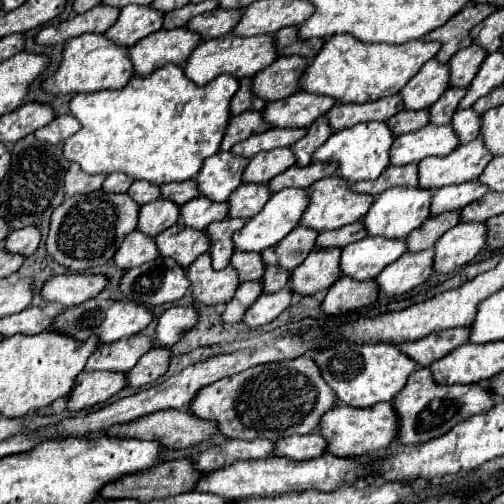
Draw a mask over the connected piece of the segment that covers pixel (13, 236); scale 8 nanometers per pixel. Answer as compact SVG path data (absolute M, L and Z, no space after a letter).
M24 227L12 231L2 245L8 253L18 253L28 257L38 249L38 243L40 243L40 231L36 227Z

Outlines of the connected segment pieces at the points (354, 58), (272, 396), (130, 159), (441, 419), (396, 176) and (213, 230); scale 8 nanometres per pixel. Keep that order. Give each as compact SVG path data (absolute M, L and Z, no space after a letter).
M350 35L328 39L300 77L300 91L328 95L340 103L368 103L398 93L416 71L440 49L438 41L410 41L402 47L362 47Z
M302 355L296 359L284 359L284 361L274 361L274 363L264 363L250 367L246 371L240 371L236 375L224 377L212 385L202 387L202 391L196 395L190 411L198 415L200 419L210 419L218 421L222 427L220 433L224 433L230 439L284 439L290 435L308 435L312 431L320 429L320 419L326 411L330 411L336 405L336 395L324 381L318 365L314 363L312 357Z
M166 65L150 77L132 77L124 89L78 93L70 101L70 113L80 121L80 131L68 137L62 145L62 155L70 163L78 163L84 173L110 175L126 173L132 179L150 181L154 185L194 179L202 161L214 155L220 147L224 129L230 119L228 103L238 89L232 75L220 75L212 83L198 87L184 77L180 65Z
M418 367L402 389L402 395L394 399L394 407L400 417L398 441L404 445L422 445L430 439L436 439L438 435L444 435L446 431L450 431L450 427L466 421L472 415L488 413L494 403L494 393L490 391L488 381L468 385L442 385L434 381L432 371L428 367Z
M416 163L412 165L402 165L402 167L386 167L382 175L374 181L358 181L352 183L350 189L354 193L366 193L366 195L380 195L386 189L392 187L416 187Z
M224 219L218 223L208 225L204 231L210 237L210 257L212 257L212 267L216 271L224 269L230 263L230 255L234 253L232 247L232 235L234 231L242 229L246 223L246 219Z

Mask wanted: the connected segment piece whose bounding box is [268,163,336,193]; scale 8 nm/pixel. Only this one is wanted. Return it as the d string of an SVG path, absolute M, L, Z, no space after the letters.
M310 163L306 167L290 167L282 175L276 175L274 179L270 179L268 187L270 187L270 193L278 193L280 189L286 189L286 187L306 189L314 181L330 175L336 175L332 163Z

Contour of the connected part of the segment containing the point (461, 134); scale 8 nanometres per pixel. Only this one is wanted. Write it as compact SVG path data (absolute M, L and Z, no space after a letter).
M472 109L454 113L450 127L454 129L460 145L466 145L478 137L478 123L480 123L480 115L474 115Z

